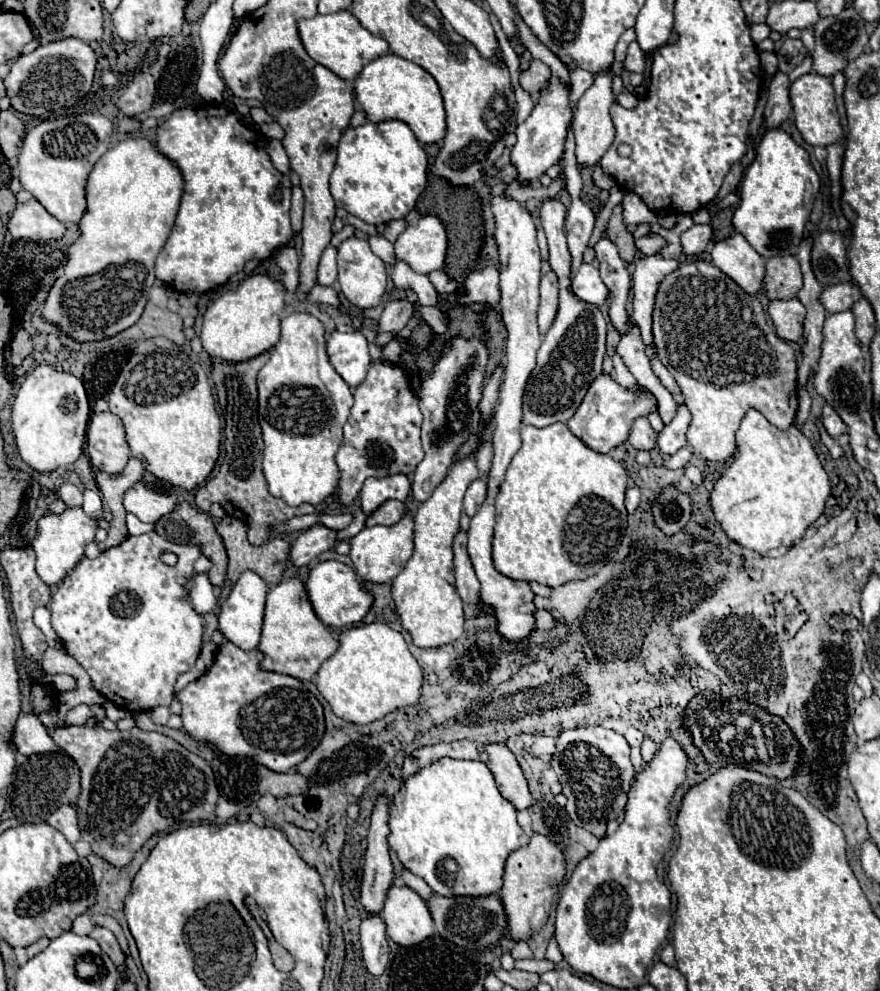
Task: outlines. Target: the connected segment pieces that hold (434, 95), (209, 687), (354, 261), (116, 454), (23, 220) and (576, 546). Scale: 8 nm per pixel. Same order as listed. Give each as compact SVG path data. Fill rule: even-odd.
M386 53L364 67L364 71L358 75L354 83L354 89L356 89L356 99L360 101L370 121L380 123L388 119L400 119L408 123L416 139L426 145L444 139L446 135L444 101L436 79L420 65L402 59L394 53Z
M224 641L212 667L198 681L190 683L184 691L178 693L178 699L182 703L180 717L184 721L184 729L192 739L212 743L226 755L250 757L256 763L270 767L272 771L288 773L296 769L318 747L326 731L324 709L320 701L302 685L300 679L260 669L262 659L264 655L258 649L244 651L230 641Z
M350 237L342 241L338 247L338 283L344 293L344 297L356 305L358 309L372 309L380 305L382 295L386 293L386 281L388 281L388 269L384 261L372 253L366 239Z
M108 411L92 415L88 425L86 449L94 469L112 475L120 473L130 459L130 447L124 437L122 421Z
M30 199L26 203L18 203L14 217L8 227L14 239L30 239L30 241L56 241L64 235L66 225L52 217L38 199Z
M554 423L544 429L524 425L522 447L514 455L506 469L506 477L500 483L500 491L494 501L496 527L492 543L494 567L510 577L536 581L548 587L560 587L572 579L588 579L596 575L606 563L616 557L618 545L626 531L626 469L610 455L602 455L586 447L566 423ZM576 511L576 519L568 519Z

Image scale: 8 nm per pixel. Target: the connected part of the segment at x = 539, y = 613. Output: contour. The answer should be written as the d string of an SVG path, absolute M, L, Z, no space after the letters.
M536 609L534 611L534 621L536 621L538 629L550 629L550 627L554 627L552 615L548 611L544 611L544 609Z

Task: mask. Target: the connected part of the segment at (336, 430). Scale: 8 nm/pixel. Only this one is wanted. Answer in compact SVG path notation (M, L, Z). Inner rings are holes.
M310 313L286 315L282 319L280 341L272 347L270 361L258 373L258 415L264 435L264 477L268 481L270 493L288 503L290 507L298 507L302 503L322 503L328 495L336 491L340 479L334 455L342 445L342 427L348 421L354 397L348 383L336 373L336 369L328 361L324 333L326 331L322 321Z

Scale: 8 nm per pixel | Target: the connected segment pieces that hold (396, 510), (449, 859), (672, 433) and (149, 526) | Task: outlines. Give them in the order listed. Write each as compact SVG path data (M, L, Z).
M386 501L382 503L372 515L366 517L366 527L372 527L372 525L394 525L398 523L398 519L402 517L406 505L402 501Z
M442 757L402 783L390 807L390 847L402 865L422 877L438 895L492 895L502 889L506 857L528 843L528 835L516 823L514 805L504 799L494 783L492 771L482 761L460 761Z
M682 405L678 407L678 415L670 425L666 425L658 433L658 447L664 454L672 455L687 444L686 431L690 425L690 411Z
M128 513L126 523L128 523L130 535L142 535L142 533L148 533L148 531L154 531L154 529L156 529L154 523L142 523L142 521L140 521L136 515L132 515L132 513Z

